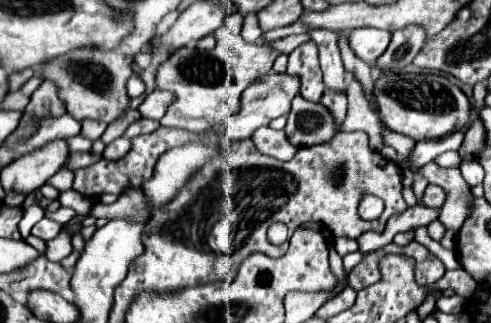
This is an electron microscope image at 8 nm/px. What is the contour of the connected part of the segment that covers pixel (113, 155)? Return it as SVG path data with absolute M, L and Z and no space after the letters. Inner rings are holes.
M120 136L116 138L114 142L110 142L104 150L104 158L110 158L110 160L120 160L122 156L126 156L130 152L130 146L132 146L132 140L128 140L126 136Z

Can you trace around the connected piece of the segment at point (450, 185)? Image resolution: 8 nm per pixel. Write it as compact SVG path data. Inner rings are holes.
M428 162L418 170L430 184L438 184L446 190L446 204L440 208L440 222L448 230L460 230L468 216L470 186L464 182L458 168L440 168L436 162Z

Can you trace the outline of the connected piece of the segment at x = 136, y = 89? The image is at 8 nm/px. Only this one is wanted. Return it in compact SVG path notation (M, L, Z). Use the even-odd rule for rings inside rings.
M133 75L128 80L128 96L136 98L145 91L145 85L138 75Z

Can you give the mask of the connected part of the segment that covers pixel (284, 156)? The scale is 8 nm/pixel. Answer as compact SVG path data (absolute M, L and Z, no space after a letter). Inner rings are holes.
M270 126L256 130L252 140L262 154L268 154L268 156L278 158L278 160L290 160L298 150L296 146L292 146L288 142L284 130L272 130Z

